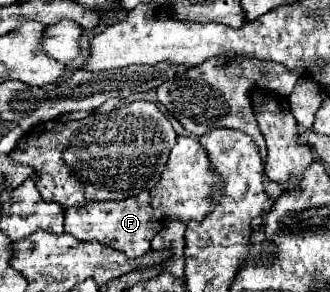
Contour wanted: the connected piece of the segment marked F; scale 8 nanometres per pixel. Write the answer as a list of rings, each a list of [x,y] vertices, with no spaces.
[[[142,191],[126,201],[94,201],[84,207],[64,211],[64,231],[80,241],[98,241],[112,249],[126,253],[128,257],[146,255],[152,249],[152,239],[160,231],[160,223],[154,219],[150,205],[150,191]]]

